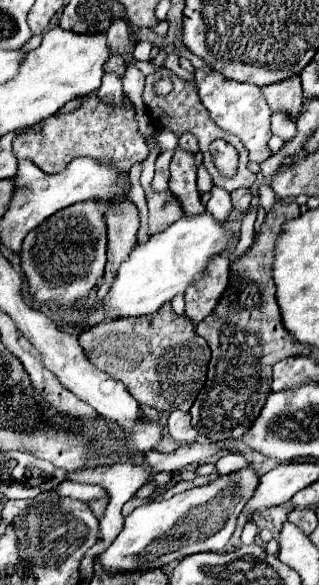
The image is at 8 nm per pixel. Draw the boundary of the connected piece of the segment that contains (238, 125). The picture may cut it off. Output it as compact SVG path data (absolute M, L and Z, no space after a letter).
M202 70L196 72L196 84L198 84L198 94L200 100L204 104L204 108L210 112L212 120L226 132L238 136L242 140L242 144L248 148L250 152L250 160L262 164L268 156L270 156L270 148L268 148L268 140L270 140L270 108L264 100L264 96L260 94L260 90L252 84L246 82L236 82L236 80L228 80L224 78L220 72L212 72L206 74Z

